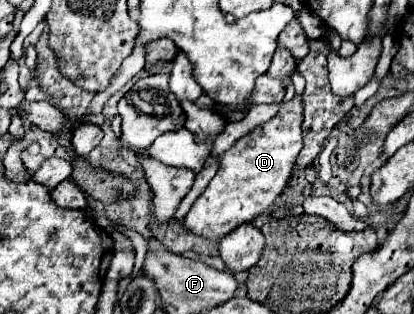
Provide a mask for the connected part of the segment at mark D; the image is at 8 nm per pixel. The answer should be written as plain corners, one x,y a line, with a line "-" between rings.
297,95
291,101
283,103
279,113
271,121
241,137
229,151
225,151
219,157
217,175
211,179
209,187
199,195
199,199
187,213
185,229
211,241
219,241
235,227
253,221
259,213
273,207
275,199
287,187
287,181
293,175
295,159
303,147
301,123
303,99
301,95

